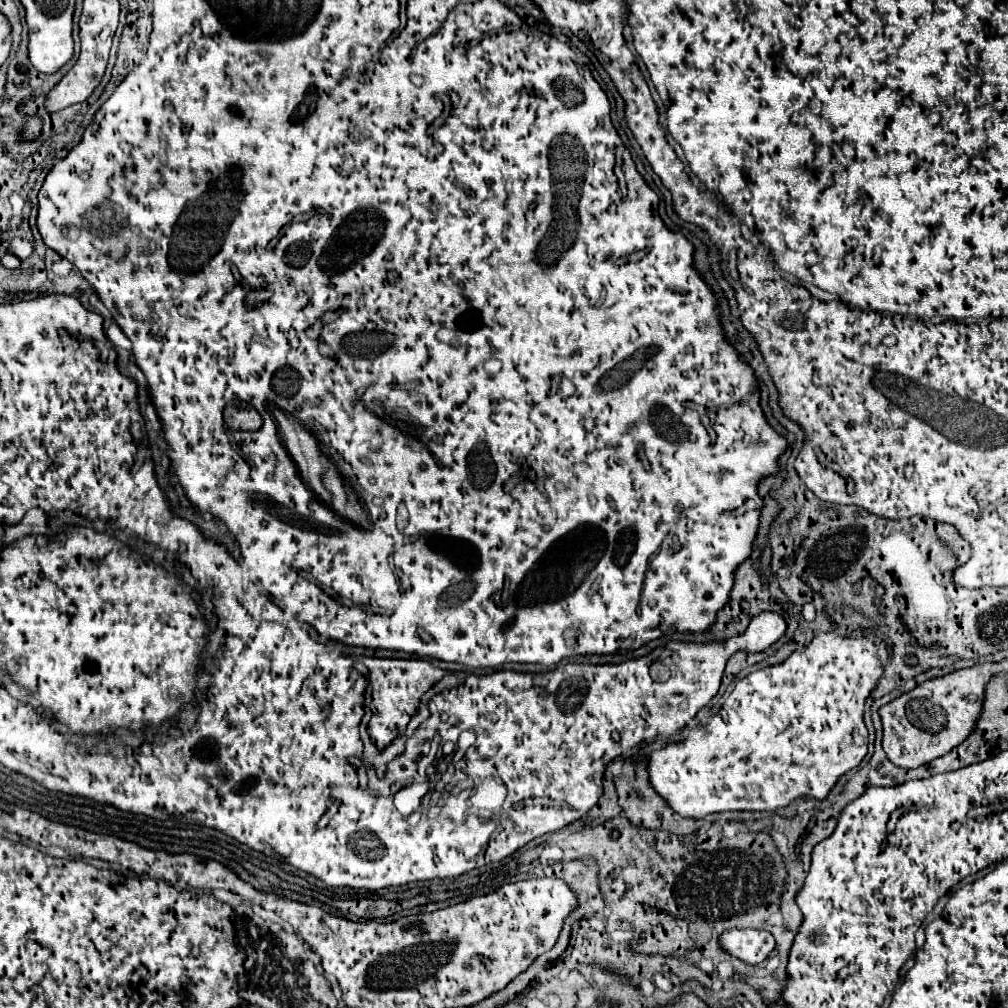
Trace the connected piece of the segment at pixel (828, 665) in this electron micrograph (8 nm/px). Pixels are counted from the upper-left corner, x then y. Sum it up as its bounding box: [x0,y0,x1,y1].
[649,634,883,818]

